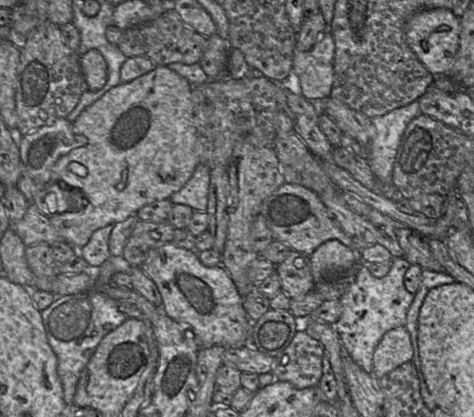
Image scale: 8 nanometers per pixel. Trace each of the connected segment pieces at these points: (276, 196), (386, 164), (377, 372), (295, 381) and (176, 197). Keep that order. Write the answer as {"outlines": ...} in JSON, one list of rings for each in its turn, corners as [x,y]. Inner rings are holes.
{"outlines":[[[[282,184],[264,200],[260,214],[264,217],[274,240],[306,255],[312,254],[322,243],[336,239],[357,253],[357,263],[391,263],[393,258],[391,253],[380,244],[358,247],[337,225],[319,196],[301,185]]],[[[418,100],[371,118],[372,139],[367,150],[368,164],[377,179],[391,185],[393,167],[401,137],[411,120],[420,115]]],[[[404,326],[386,332],[373,353],[372,374],[376,378],[389,373],[405,362],[411,362],[413,347],[410,335]]],[[[300,329],[283,352],[274,357],[271,373],[276,380],[289,382],[298,389],[318,386],[323,355],[323,345]]],[[[199,164],[187,183],[170,196],[173,204],[190,206],[194,211],[205,212],[207,210],[210,184],[210,169]]]]}

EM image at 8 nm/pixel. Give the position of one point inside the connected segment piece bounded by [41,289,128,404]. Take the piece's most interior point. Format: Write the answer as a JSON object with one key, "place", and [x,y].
{"place":[75,324]}

